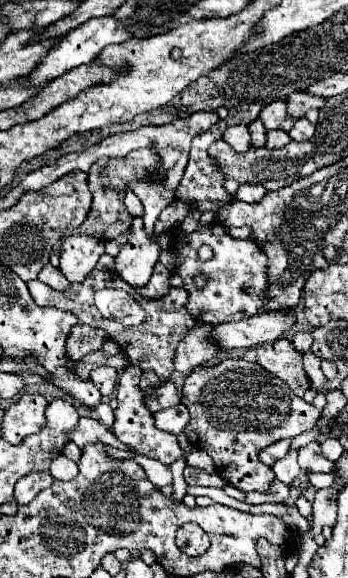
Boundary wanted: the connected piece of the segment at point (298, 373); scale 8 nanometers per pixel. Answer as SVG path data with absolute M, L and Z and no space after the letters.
M279 339L263 347L253 347L245 351L243 359L263 365L269 373L283 379L297 397L303 397L303 393L309 387L309 379L301 363L301 353L293 347L289 339Z

